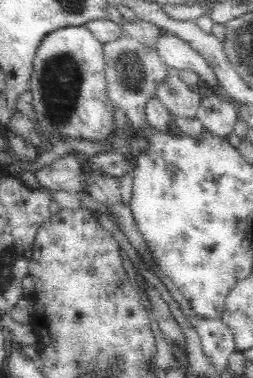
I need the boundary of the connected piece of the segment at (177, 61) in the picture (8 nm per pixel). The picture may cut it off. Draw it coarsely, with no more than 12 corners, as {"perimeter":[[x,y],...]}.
{"perimeter":[[158,28],[156,54],[166,67],[194,69],[221,91],[208,64],[182,39]]}

